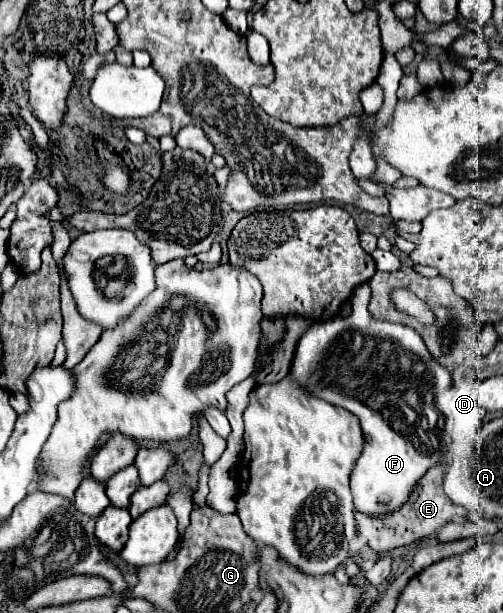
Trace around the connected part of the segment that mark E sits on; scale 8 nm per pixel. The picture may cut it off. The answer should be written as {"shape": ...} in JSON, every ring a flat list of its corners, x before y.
{"shape":[[438,462,436,466,432,466,424,474,424,478,420,478,420,482,414,486,408,502,404,502,404,506,400,506,400,510,394,510,392,514,368,516,368,514,362,514,362,512,354,510,358,534,368,540,368,546,374,552,386,552,386,550,392,550,392,548,398,548,398,546,412,544,412,542,416,542,424,536,430,536,430,534,438,532,444,524,452,522,452,520,462,520,466,516,466,510,462,506,452,504,450,498,442,490,444,470,446,470,444,462]]}

